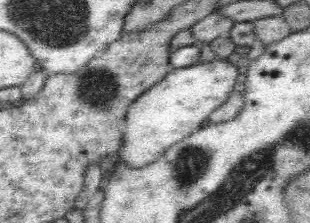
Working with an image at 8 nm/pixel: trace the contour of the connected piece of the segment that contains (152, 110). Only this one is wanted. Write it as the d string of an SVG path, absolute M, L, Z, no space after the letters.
M214 59L177 68L132 101L126 112L124 144L115 156L132 169L142 169L159 160L174 144L202 127L212 112L228 100L238 76L238 66L226 59Z

